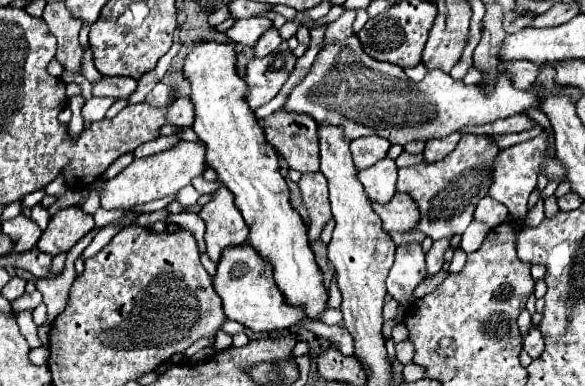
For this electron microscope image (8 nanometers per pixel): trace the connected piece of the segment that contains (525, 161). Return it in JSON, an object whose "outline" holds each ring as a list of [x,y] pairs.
{"outline":[[[543,129],[541,135],[537,135],[535,139],[517,143],[513,147],[501,149],[499,155],[495,157],[495,167],[493,167],[493,175],[491,175],[491,185],[489,185],[489,197],[493,197],[495,201],[503,203],[509,213],[513,215],[515,221],[521,221],[527,217],[527,195],[531,193],[531,189],[537,183],[537,175],[545,173],[549,181],[565,181],[565,167],[561,165],[561,161],[557,157],[551,157],[549,153],[549,129]]]}

